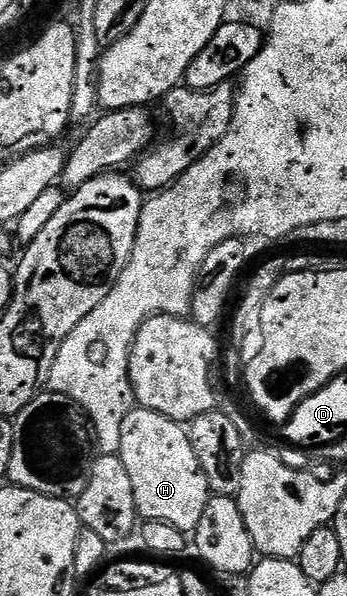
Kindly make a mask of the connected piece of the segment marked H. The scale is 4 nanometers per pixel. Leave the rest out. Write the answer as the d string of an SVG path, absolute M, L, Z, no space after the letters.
M136 406L121 425L118 456L129 472L129 482L133 484L136 512L144 520L165 521L177 525L182 531L194 532L213 492L205 481L197 453L193 453L188 428L161 413Z

